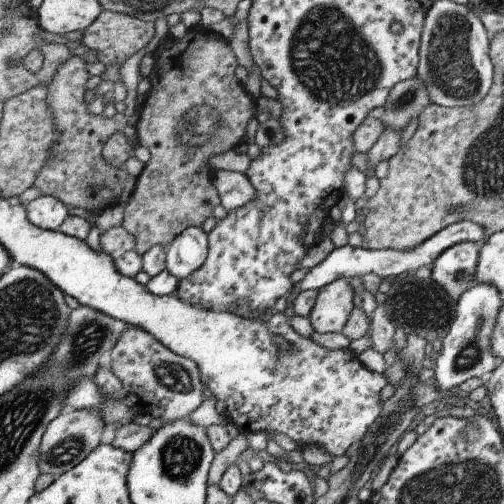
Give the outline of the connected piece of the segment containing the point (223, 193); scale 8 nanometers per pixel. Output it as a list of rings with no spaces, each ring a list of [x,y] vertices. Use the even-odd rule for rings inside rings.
[[[213,169],[211,184],[219,197],[219,204],[227,211],[244,205],[255,196],[247,177],[237,171]]]

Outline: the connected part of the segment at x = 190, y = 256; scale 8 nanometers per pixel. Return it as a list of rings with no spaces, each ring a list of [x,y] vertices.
[[[187,227],[168,244],[165,269],[177,279],[185,278],[203,264],[207,254],[207,235],[201,227]]]

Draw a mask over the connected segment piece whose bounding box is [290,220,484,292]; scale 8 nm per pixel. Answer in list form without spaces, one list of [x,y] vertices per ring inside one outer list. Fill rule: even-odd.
[[[463,220],[447,225],[445,228],[437,231],[433,236],[427,238],[427,240],[424,240],[422,243],[406,251],[395,249],[379,249],[378,251],[372,251],[364,249],[361,246],[352,247],[346,244],[342,247],[334,248],[320,264],[310,268],[300,282],[292,284],[290,292],[295,288],[301,291],[307,289],[318,290],[318,288],[329,284],[331,281],[340,278],[353,278],[353,276],[361,277],[368,272],[373,272],[379,279],[396,277],[398,274],[403,274],[403,272],[413,274],[419,266],[429,267],[435,260],[435,257],[439,256],[451,245],[464,242],[481,243],[483,236],[484,228],[481,225]]]

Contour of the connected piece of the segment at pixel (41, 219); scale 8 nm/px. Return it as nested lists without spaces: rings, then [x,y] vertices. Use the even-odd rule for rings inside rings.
[[[41,194],[24,207],[27,220],[42,229],[57,230],[67,216],[66,206],[51,195]]]

